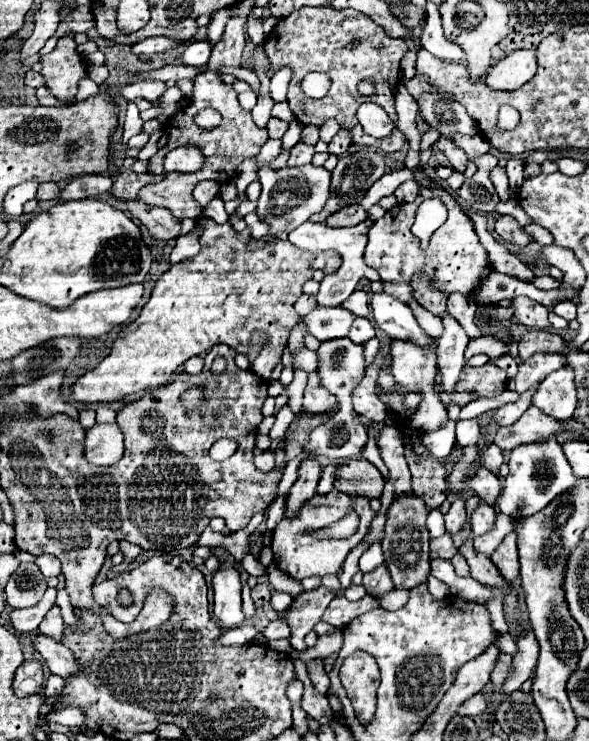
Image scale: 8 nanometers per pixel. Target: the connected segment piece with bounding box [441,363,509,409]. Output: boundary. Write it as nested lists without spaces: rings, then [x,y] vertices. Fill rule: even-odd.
[[[487,363],[483,367],[465,367],[455,393],[441,393],[441,401],[447,409],[451,403],[463,407],[475,398],[497,397],[505,391],[507,379],[507,373],[503,373],[503,369],[495,367],[493,363]]]

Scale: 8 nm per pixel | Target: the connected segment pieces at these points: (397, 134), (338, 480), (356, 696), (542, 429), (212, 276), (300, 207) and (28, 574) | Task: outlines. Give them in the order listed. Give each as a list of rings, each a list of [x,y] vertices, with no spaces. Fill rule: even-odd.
[[[301,7],[293,11],[291,15],[279,19],[275,25],[275,31],[265,41],[265,53],[269,55],[271,69],[277,71],[283,65],[289,65],[293,69],[293,79],[289,85],[289,107],[293,113],[297,113],[297,119],[305,117],[305,125],[317,125],[321,127],[327,119],[337,119],[341,129],[349,131],[353,143],[365,145],[365,147],[377,147],[381,151],[401,151],[405,135],[399,129],[393,129],[391,135],[383,139],[375,139],[363,133],[355,111],[363,101],[371,101],[381,105],[387,115],[397,121],[395,113],[395,91],[397,81],[401,73],[401,59],[407,53],[407,45],[401,39],[393,39],[385,33],[381,25],[377,25],[371,17],[363,15],[355,9],[335,11],[331,7]],[[359,39],[357,47],[351,47],[351,41]],[[307,73],[327,73],[331,79],[331,89],[327,97],[323,99],[309,99],[303,89],[301,81]],[[369,79],[375,87],[375,93],[365,97],[357,91],[357,85],[361,81]]]
[[[347,459],[341,461],[341,467],[335,477],[335,487],[351,495],[365,495],[369,499],[381,497],[385,487],[385,477],[381,471],[367,459]]]
[[[357,651],[347,657],[340,668],[340,680],[345,688],[357,719],[369,725],[377,709],[376,693],[380,683],[380,670],[371,655]]]
[[[529,407],[515,425],[497,429],[497,433],[493,437],[493,443],[497,447],[501,447],[503,451],[511,451],[517,445],[549,439],[549,437],[561,435],[561,433],[563,433],[563,423],[561,421],[557,421],[553,417],[547,417],[543,411],[539,411],[535,407]]]
[[[199,219],[199,225],[203,225],[203,233],[199,237],[201,251],[193,259],[185,259],[177,265],[171,265],[169,271],[165,271],[159,281],[155,283],[155,289],[141,309],[139,317],[125,325],[115,339],[111,353],[91,371],[81,375],[77,383],[71,387],[73,401],[95,405],[99,401],[119,401],[127,395],[141,393],[141,391],[155,391],[169,383],[169,377],[175,373],[177,367],[181,367],[185,361],[189,361],[195,355],[201,355],[209,351],[217,343],[227,343],[237,353],[249,353],[251,349],[251,333],[263,331],[267,335],[267,341],[259,355],[255,357],[255,373],[259,377],[269,377],[271,369],[281,361],[283,347],[287,343],[289,331],[299,323],[299,315],[293,309],[293,303],[303,293],[301,287],[307,279],[311,279],[313,271],[322,270],[330,274],[339,269],[342,261],[334,250],[326,250],[325,253],[307,253],[291,245],[289,241],[275,241],[265,249],[247,251],[245,245],[251,239],[249,229],[235,231],[231,223],[219,225],[213,219]]]
[[[303,165],[303,167],[285,167],[279,171],[273,171],[271,167],[259,169],[259,181],[263,185],[261,197],[257,201],[257,217],[269,225],[269,235],[277,233],[289,233],[297,229],[301,223],[309,221],[311,215],[319,213],[327,201],[331,173],[325,167],[315,165]]]
[[[21,563],[9,577],[5,587],[5,599],[13,609],[33,607],[41,601],[47,589],[47,581],[35,563]]]

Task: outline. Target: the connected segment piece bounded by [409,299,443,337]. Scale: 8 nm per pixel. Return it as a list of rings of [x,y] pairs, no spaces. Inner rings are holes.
[[[409,299],[409,305],[411,305],[411,309],[413,309],[413,313],[415,313],[415,319],[419,321],[419,325],[421,325],[431,337],[439,337],[439,335],[443,333],[443,319],[441,319],[441,317],[433,315],[431,311],[427,311],[427,309],[423,309],[421,305],[417,305],[415,299]]]

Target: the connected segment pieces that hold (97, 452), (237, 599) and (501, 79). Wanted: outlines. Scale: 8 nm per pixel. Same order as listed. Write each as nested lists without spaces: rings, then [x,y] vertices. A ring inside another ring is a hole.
[[[95,425],[85,437],[85,457],[95,465],[113,465],[123,457],[123,433],[113,425]]]
[[[223,563],[213,575],[213,613],[221,625],[241,625],[241,581],[231,563]]]
[[[515,51],[513,55],[501,59],[495,67],[491,67],[485,77],[487,87],[495,91],[513,91],[531,81],[537,71],[537,59],[533,51]]]

